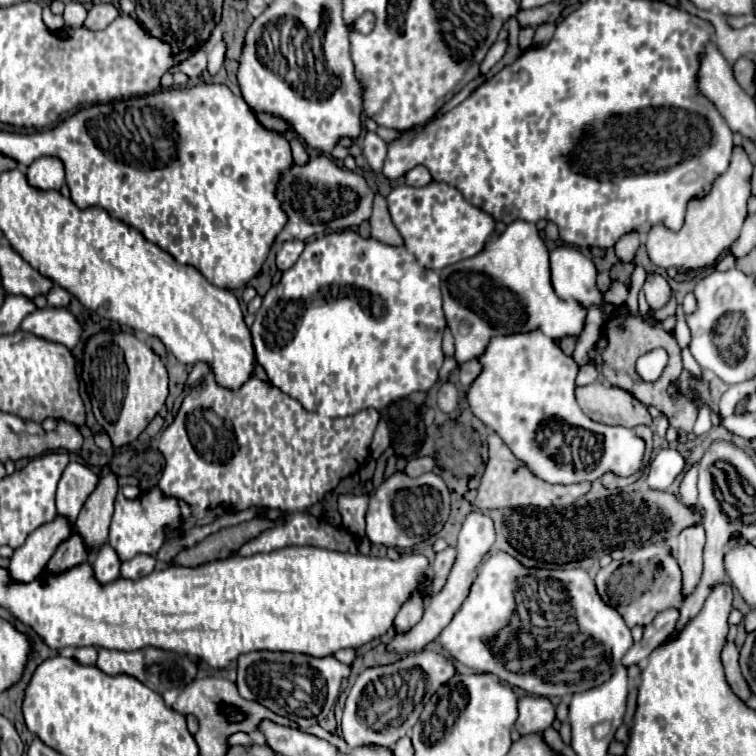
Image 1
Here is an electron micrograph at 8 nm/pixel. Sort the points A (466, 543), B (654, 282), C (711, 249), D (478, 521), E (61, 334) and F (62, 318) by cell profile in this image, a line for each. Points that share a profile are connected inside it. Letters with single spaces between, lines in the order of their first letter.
A D
B
C
E F

